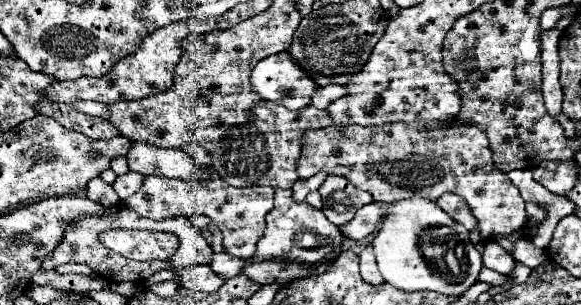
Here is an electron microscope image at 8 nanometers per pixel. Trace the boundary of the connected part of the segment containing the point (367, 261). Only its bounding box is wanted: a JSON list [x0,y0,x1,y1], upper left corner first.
[359,246,383,286]

